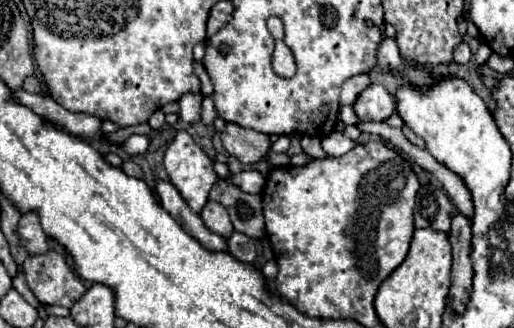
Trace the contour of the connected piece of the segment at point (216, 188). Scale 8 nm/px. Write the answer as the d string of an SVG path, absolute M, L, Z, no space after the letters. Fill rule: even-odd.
M218 178L210 190L210 200L222 204L228 210L236 232L242 232L250 238L266 236L260 194L248 194L228 178Z

